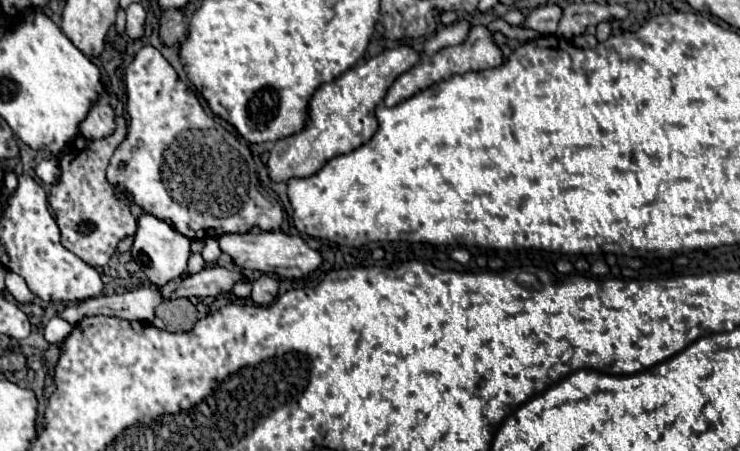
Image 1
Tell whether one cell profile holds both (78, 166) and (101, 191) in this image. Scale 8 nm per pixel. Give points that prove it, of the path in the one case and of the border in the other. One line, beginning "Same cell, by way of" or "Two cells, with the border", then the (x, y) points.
Same cell, by way of (88, 174)

